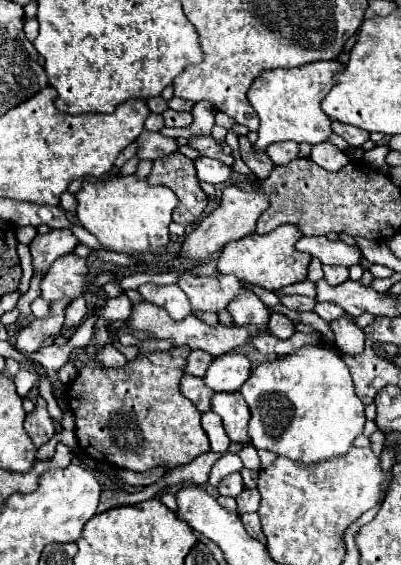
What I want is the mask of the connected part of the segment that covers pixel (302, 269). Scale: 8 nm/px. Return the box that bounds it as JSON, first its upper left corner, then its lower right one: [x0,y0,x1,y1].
[218,225,310,291]

